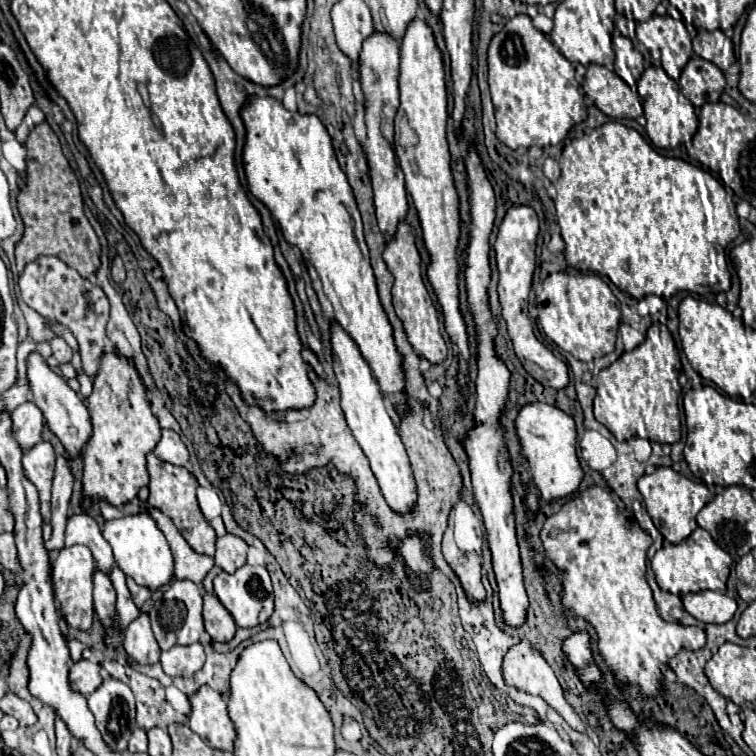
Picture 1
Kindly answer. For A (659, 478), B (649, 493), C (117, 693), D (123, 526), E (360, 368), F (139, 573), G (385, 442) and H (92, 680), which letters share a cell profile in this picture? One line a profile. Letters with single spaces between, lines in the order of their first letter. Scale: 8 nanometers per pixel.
A B
C
D F
E G
H

